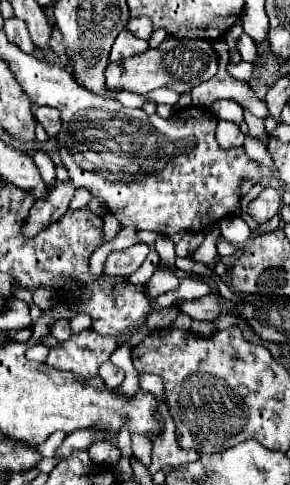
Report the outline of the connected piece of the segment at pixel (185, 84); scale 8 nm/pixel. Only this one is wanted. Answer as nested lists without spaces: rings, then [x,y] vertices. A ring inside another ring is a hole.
[[[167,37],[157,49],[147,49],[145,53],[133,55],[119,63],[109,63],[105,77],[109,89],[147,95],[157,87],[167,87],[177,93],[189,93],[193,87],[205,83],[215,73],[217,73],[217,55],[211,49],[209,41]]]

